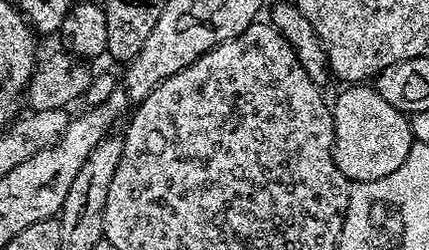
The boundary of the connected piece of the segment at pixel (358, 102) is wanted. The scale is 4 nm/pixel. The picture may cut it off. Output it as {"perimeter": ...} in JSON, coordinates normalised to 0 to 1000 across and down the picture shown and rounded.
{"perimeter":[[[811,340],[804,364],[783,396],[783,416],[772,416],[774,512],[779,516],[779,564],[774,568],[774,624],[788,660],[788,676],[821,732],[851,732],[853,724],[881,724],[881,708],[902,708],[918,692],[937,644],[946,644],[946,612],[956,612],[960,576],[960,500],[953,464],[944,448],[918,436],[900,388],[876,368],[867,340]]]}

